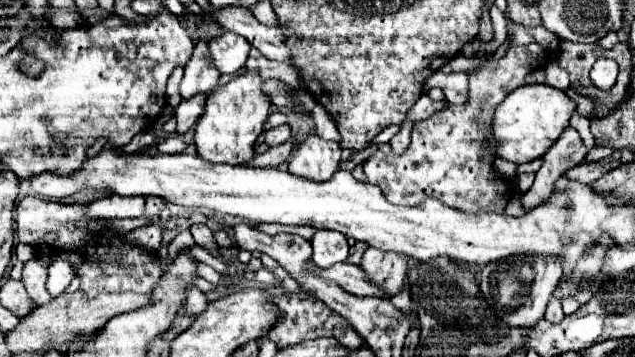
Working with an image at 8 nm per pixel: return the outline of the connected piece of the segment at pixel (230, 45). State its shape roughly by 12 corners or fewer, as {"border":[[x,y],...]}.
{"border":[[227,32],[211,40],[211,58],[221,74],[245,66],[251,46]]}

